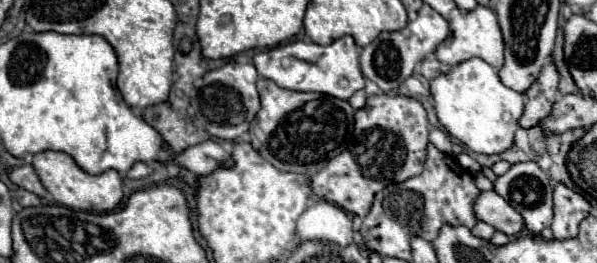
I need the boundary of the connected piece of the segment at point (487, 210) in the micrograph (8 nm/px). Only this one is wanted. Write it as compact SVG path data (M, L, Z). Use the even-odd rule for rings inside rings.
M485 191L475 199L475 215L479 221L485 221L493 225L497 231L503 231L505 235L517 235L525 229L525 221L521 215L501 199L495 191Z

